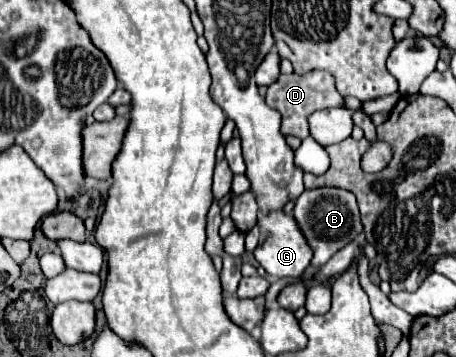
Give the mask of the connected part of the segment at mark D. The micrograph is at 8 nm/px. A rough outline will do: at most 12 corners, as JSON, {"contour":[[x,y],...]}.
{"contour":[[328,71],[280,73],[266,105],[282,135],[308,137],[308,117],[344,107]]}

